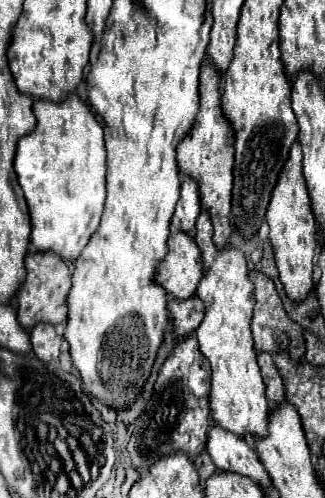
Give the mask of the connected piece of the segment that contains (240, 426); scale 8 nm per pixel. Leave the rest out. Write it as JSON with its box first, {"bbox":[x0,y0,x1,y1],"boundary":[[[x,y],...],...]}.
{"bbox":[196,212,268,436],"boundary":[[[202,212],[196,222],[196,244],[202,250],[206,274],[198,284],[196,296],[206,306],[206,316],[196,330],[200,352],[212,366],[212,388],[210,388],[210,410],[212,420],[238,434],[266,436],[268,430],[268,400],[264,394],[264,380],[256,362],[254,340],[250,332],[250,320],[254,312],[254,284],[248,278],[248,262],[244,252],[234,246],[218,248],[212,244],[210,212]]]}

